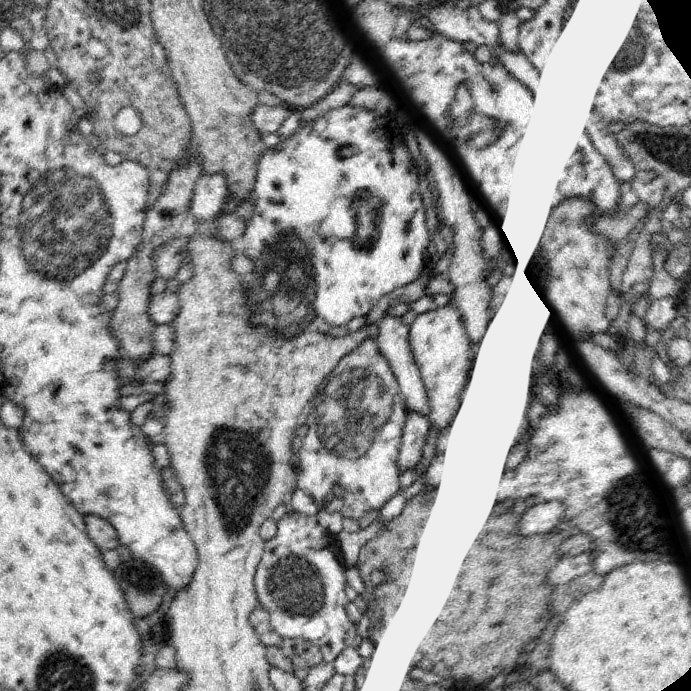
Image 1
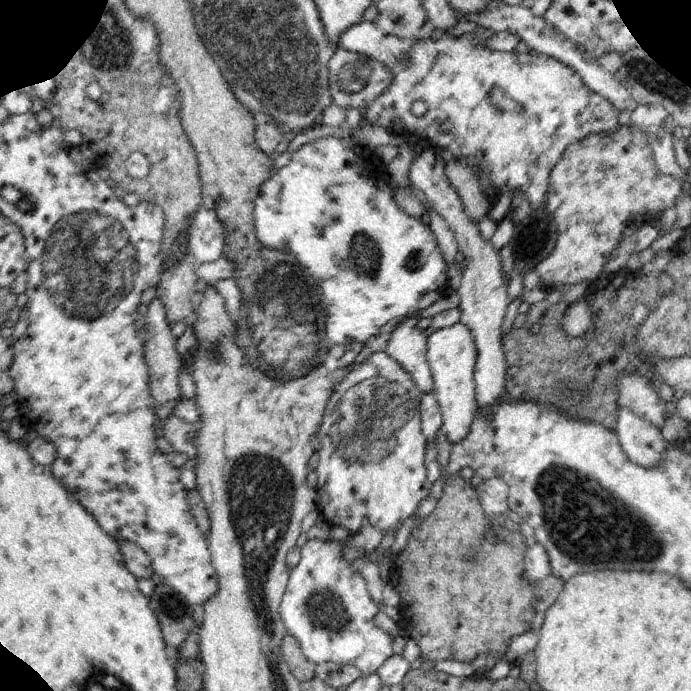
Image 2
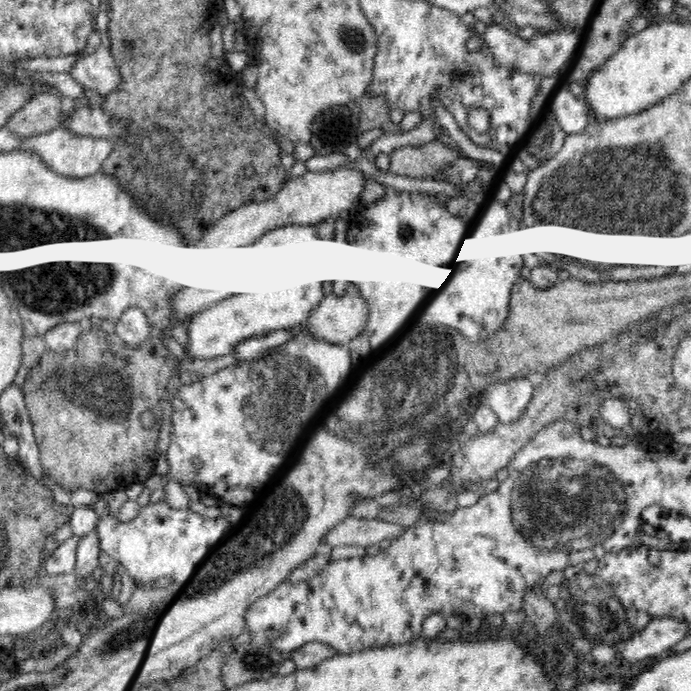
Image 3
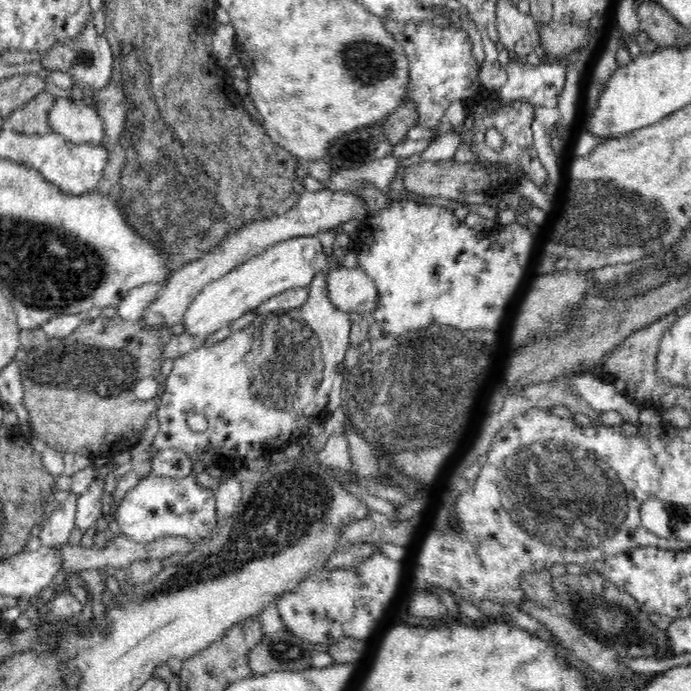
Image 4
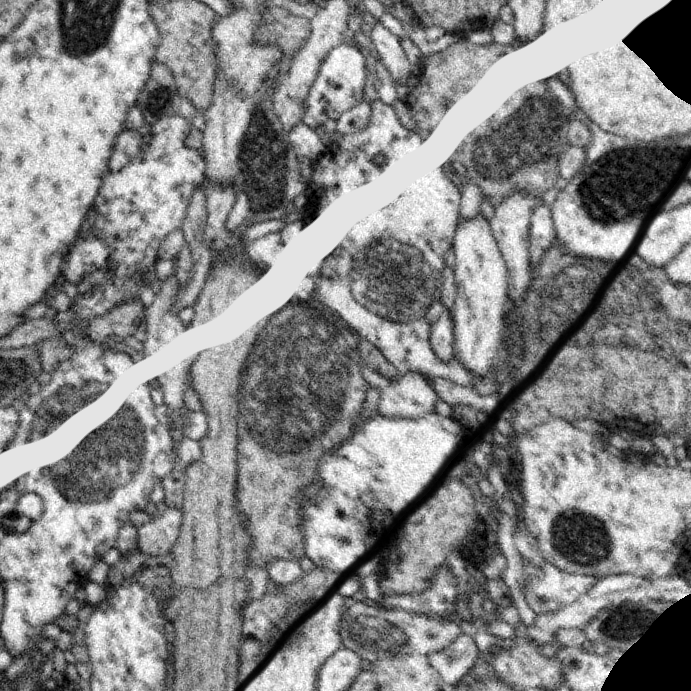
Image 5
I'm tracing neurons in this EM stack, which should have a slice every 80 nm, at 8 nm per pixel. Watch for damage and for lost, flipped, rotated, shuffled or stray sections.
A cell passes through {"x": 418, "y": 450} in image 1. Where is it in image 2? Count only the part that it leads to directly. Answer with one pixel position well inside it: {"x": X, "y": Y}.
{"x": 429, "y": 410}

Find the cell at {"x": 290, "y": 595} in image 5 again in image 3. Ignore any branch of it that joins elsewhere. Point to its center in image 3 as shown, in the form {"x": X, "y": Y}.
{"x": 630, "y": 186}

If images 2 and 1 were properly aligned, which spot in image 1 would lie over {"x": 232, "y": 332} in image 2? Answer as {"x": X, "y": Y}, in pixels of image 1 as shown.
{"x": 229, "y": 297}

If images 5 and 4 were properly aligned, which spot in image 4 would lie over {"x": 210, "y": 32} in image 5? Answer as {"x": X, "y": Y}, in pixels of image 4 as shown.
{"x": 196, "y": 646}

